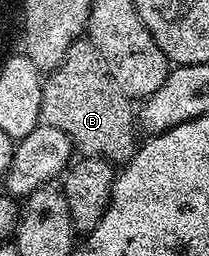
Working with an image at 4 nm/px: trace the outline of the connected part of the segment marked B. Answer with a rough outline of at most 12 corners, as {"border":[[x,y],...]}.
{"border":[[87,38],[47,73],[40,119],[116,166],[133,101]]}

